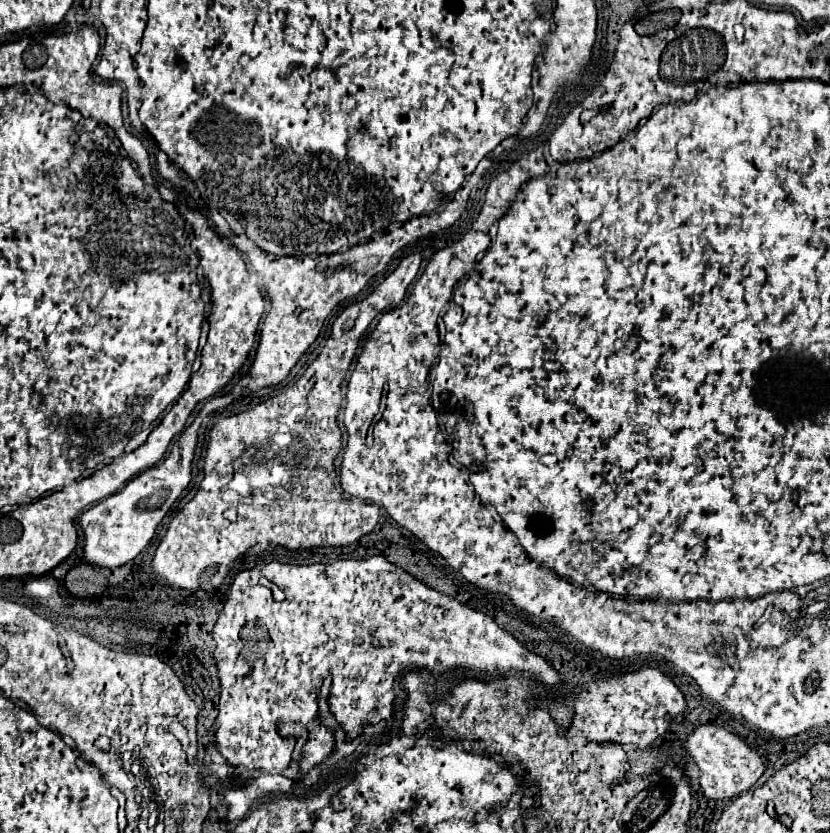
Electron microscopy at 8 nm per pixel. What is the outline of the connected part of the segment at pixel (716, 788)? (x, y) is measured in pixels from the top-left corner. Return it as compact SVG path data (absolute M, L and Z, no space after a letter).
M699 725L693 731L693 735L687 737L685 745L687 745L689 755L693 757L693 761L697 763L701 771L699 783L701 783L703 795L709 799L729 799L733 795L739 795L751 789L765 771L765 763L761 761L761 757L745 741L741 741L735 733L723 727Z

